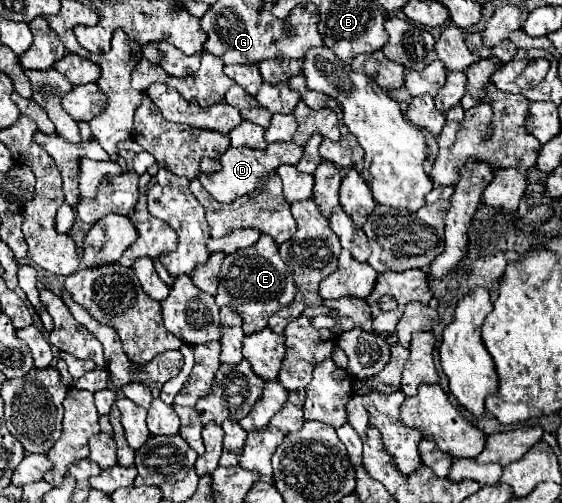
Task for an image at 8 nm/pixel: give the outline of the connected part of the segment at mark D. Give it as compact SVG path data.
M279 142L279 144L269 144L265 150L251 150L251 148L229 148L221 156L221 170L207 174L199 174L199 182L207 188L211 196L219 202L231 202L235 196L251 194L257 190L263 190L263 184L267 184L267 176L273 174L281 164L297 164L303 156L303 148L297 146L295 142Z

